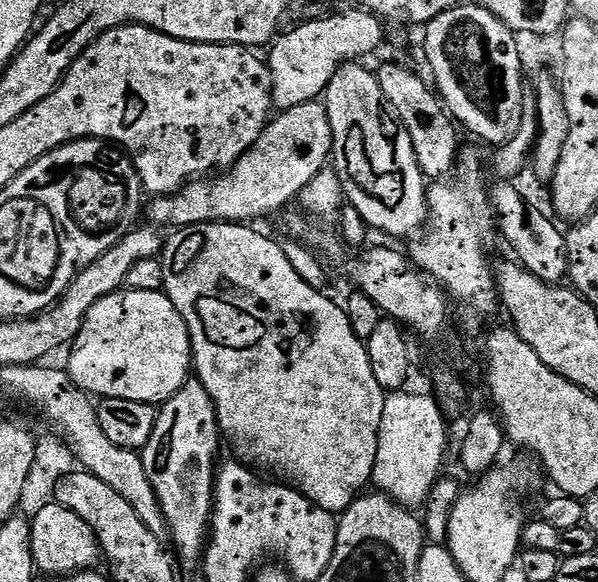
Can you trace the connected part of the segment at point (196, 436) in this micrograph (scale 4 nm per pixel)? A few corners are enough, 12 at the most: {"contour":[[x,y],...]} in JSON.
{"contour":[[189,380],[142,451],[188,562],[208,545],[222,426]]}

